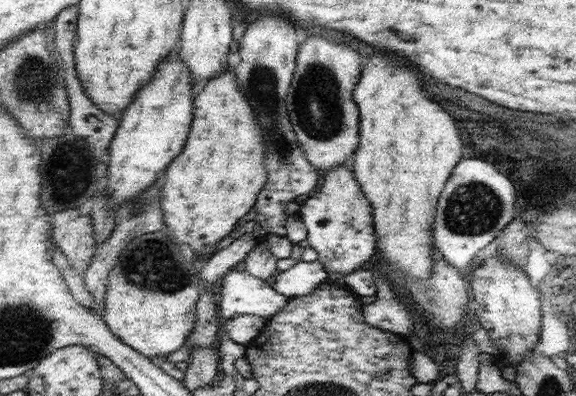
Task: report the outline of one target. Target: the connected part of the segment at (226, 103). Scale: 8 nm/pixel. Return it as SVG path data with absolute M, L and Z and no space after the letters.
M228 67L207 82L205 89L193 101L193 118L189 138L183 152L169 164L161 190L161 210L167 228L177 244L189 244L195 254L210 256L219 240L231 234L237 221L254 208L260 190L267 182L265 147L262 130L249 102L237 83L234 68Z

